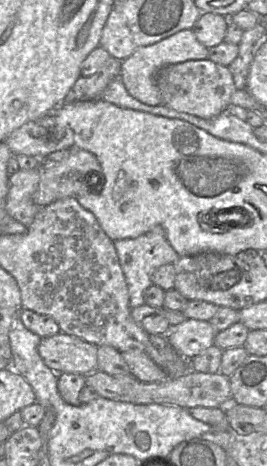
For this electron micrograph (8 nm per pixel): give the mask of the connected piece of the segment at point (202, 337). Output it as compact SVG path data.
M186 318L182 323L170 326L166 337L178 354L191 359L214 345L216 334L209 321Z

